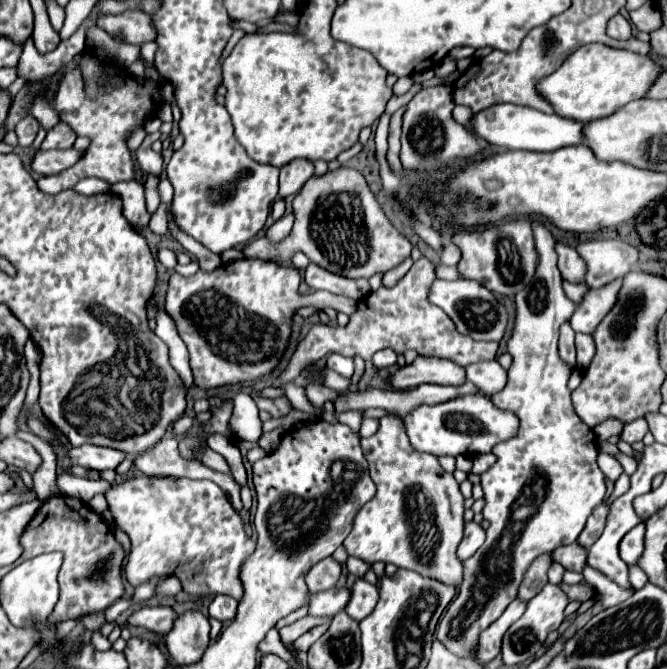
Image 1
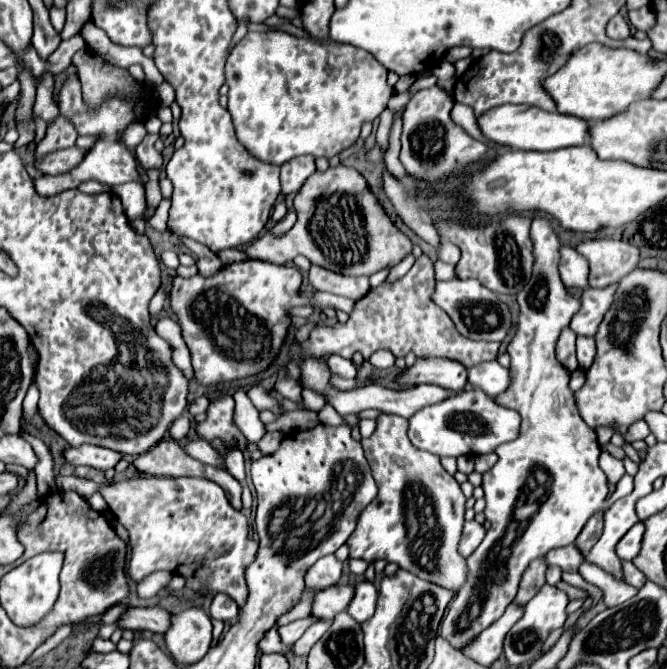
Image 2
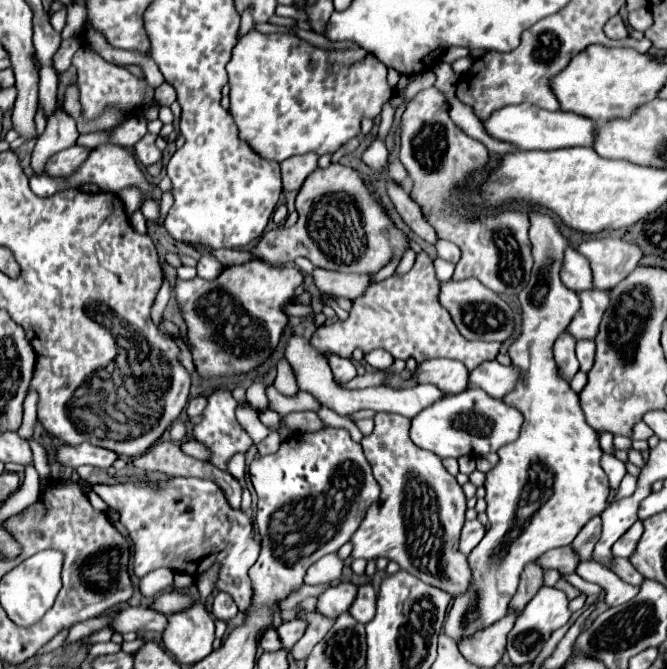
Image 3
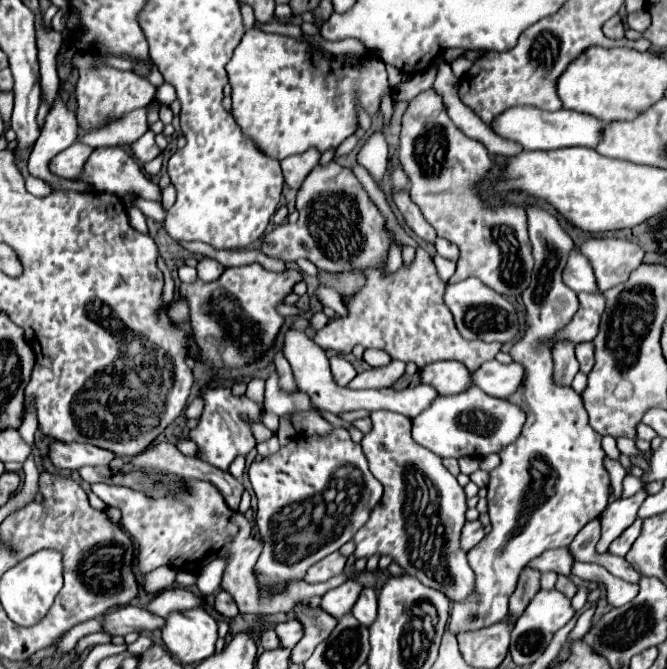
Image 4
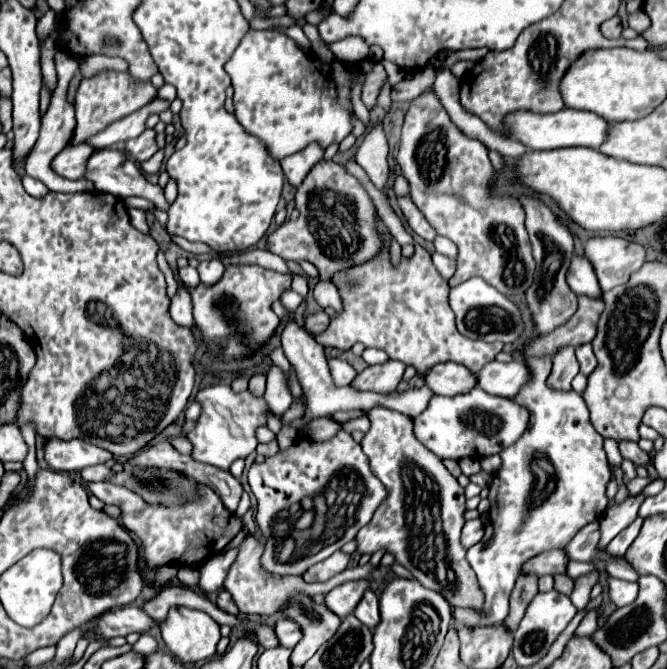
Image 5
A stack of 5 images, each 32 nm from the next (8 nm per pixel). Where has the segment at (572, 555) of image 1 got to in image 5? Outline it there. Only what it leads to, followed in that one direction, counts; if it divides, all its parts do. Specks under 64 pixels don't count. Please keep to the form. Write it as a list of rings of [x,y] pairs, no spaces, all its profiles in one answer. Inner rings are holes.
[[[548,550],[532,560],[528,560],[522,568],[522,572],[534,572],[538,576],[544,574],[566,574],[566,566],[568,566],[568,554],[566,550]]]

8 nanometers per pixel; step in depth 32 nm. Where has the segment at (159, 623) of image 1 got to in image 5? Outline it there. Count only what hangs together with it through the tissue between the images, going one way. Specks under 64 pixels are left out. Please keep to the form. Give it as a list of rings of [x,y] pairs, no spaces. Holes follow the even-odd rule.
[[[124,606],[124,608],[108,610],[96,622],[98,622],[96,630],[88,632],[86,636],[100,634],[104,638],[114,638],[114,636],[128,636],[130,632],[144,634],[150,628],[158,626],[156,620],[150,620],[150,616],[142,608],[136,608],[136,606]]]

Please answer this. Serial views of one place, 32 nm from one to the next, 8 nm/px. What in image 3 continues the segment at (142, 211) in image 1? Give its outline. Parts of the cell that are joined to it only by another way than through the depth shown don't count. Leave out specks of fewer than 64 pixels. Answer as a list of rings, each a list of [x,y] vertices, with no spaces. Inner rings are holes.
[[[124,188],[124,192],[118,192],[118,196],[120,196],[128,216],[138,212],[142,208],[142,204],[144,204],[144,196],[142,196],[140,188]]]

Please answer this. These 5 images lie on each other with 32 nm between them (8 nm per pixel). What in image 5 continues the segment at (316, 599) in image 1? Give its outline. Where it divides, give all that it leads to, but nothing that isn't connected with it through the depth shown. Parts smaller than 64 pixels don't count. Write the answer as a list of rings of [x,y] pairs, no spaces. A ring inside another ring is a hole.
[[[354,580],[354,582],[344,582],[340,586],[336,586],[334,590],[330,590],[324,598],[324,606],[334,612],[336,616],[344,618],[348,614],[354,612],[356,604],[360,602],[364,590],[368,590],[368,582],[366,580]]]

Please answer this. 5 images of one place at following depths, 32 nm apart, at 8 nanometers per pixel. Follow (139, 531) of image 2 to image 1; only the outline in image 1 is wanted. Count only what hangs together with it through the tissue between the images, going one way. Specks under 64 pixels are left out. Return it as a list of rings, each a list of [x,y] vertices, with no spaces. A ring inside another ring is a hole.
[[[140,476],[126,480],[124,484],[114,484],[106,492],[108,506],[112,508],[114,524],[130,536],[132,552],[128,564],[124,566],[124,578],[134,588],[148,582],[154,576],[176,576],[182,590],[194,596],[218,596],[226,594],[236,600],[242,598],[240,566],[256,548],[256,542],[248,538],[240,514],[232,508],[224,492],[208,480],[174,480],[174,478],[150,478]]]

